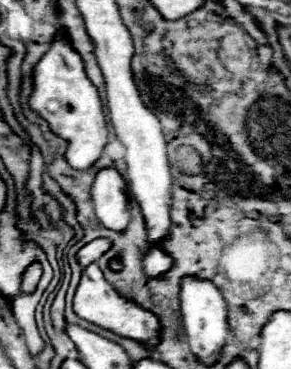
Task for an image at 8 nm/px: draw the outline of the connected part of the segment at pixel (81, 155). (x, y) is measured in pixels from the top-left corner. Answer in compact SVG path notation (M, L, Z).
M56 41L56 45L50 45L46 55L38 61L34 69L34 93L30 97L30 107L50 123L50 129L56 135L68 141L66 159L74 169L88 169L100 157L108 141L102 101L98 89L86 75L80 53L72 49L72 45Z

